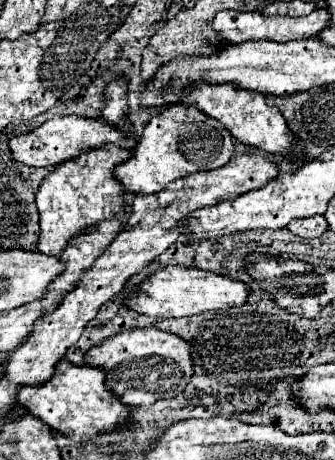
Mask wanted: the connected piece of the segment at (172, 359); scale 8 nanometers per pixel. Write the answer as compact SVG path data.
M136 328L136 330L126 330L122 334L116 334L112 338L104 340L102 346L88 350L84 358L86 358L86 364L106 370L106 384L116 392L116 396L122 402L126 402L130 406L150 406L156 400L174 398L174 396L182 394L182 390L186 388L186 384L190 382L190 378L194 374L190 344L186 340L182 340L180 336L160 332L158 328Z

